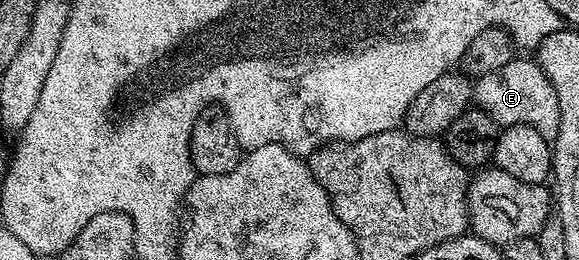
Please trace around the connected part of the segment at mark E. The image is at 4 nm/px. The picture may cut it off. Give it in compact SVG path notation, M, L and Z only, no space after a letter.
M514 57L507 65L495 69L495 73L476 76L473 83L473 103L488 113L502 128L527 125L550 141L559 133L559 98L543 68L532 58Z

